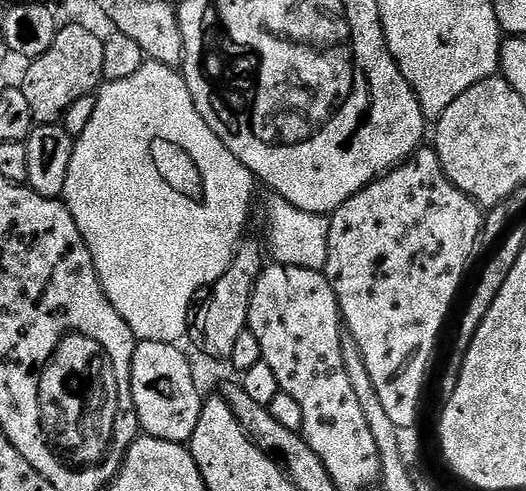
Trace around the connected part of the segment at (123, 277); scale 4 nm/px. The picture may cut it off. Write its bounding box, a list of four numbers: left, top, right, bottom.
[62,60,258,343]

